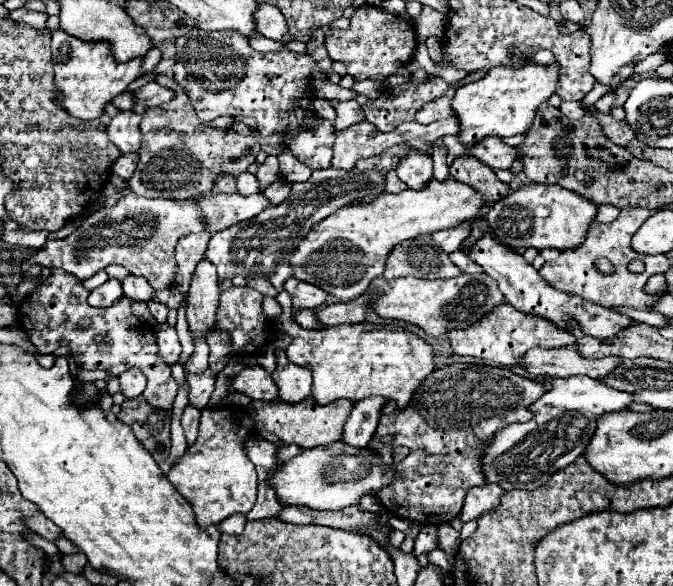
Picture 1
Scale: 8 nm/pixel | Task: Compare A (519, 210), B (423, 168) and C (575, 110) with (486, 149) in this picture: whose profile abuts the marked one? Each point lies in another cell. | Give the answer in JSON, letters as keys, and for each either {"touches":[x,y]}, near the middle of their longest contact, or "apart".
{"A":"apart","B":"apart","C":"apart"}

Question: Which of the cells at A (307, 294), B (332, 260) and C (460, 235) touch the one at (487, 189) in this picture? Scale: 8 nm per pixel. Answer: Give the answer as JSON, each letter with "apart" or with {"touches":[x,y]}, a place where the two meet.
{"A":"apart","B":{"touches":[471,187]},"C":"apart"}

